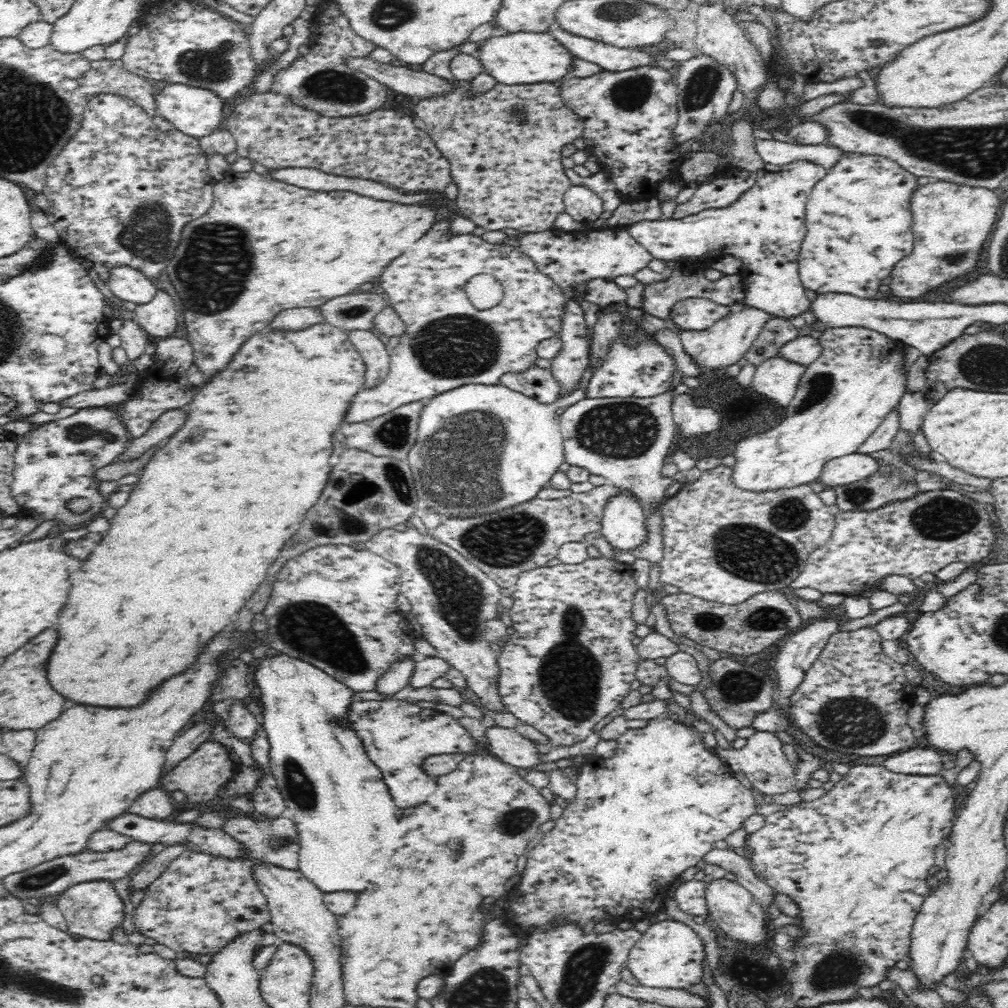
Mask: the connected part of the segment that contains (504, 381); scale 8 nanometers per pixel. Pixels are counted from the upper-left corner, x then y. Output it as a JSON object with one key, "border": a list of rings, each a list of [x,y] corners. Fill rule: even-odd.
{"border":[[[536,358],[536,362],[524,372],[508,372],[500,378],[500,385],[535,398],[538,402],[550,404],[560,398],[562,387],[556,381],[550,367],[550,360]]]}

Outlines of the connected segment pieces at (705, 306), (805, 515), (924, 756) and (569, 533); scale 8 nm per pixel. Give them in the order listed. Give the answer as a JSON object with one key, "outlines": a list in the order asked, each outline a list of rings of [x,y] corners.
{"outlines":[[[[687,298],[674,304],[670,319],[680,331],[708,330],[735,307],[722,306],[707,298]]],[[[719,465],[712,470],[704,470],[700,478],[691,483],[684,483],[681,489],[670,497],[661,506],[661,532],[663,542],[663,557],[659,562],[660,577],[659,580],[664,584],[673,584],[678,586],[680,592],[693,594],[698,598],[722,604],[735,605],[748,600],[755,594],[766,591],[787,591],[789,584],[804,570],[810,553],[820,548],[832,536],[835,527],[835,516],[837,506],[834,504],[828,506],[823,503],[819,494],[814,492],[809,485],[800,485],[792,488],[779,488],[778,490],[769,490],[766,492],[748,491],[739,489],[736,483],[732,481],[733,468],[728,465]]],[[[924,747],[924,750],[906,750],[890,755],[884,760],[884,767],[900,774],[939,774],[947,755],[936,748]]],[[[595,486],[585,493],[572,493],[558,499],[533,498],[507,509],[477,517],[448,517],[431,535],[457,550],[501,587],[513,589],[518,577],[556,558],[558,549],[568,542],[580,542],[586,534],[601,530],[601,518],[607,500],[621,493],[616,486]]]]}

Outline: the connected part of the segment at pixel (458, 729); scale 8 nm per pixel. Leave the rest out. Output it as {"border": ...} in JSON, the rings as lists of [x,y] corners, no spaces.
{"border":[[[400,700],[354,701],[343,726],[356,731],[368,758],[380,769],[395,806],[420,806],[436,790],[436,780],[422,772],[424,758],[434,754],[476,754],[481,752],[471,733],[458,720],[436,710],[420,708]]]}

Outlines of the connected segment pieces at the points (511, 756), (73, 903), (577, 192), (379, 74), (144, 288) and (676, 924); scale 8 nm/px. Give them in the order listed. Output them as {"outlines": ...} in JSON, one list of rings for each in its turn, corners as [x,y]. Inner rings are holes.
{"outlines":[[[[492,726],[486,730],[486,752],[502,762],[527,770],[545,768],[540,760],[543,749],[528,738],[515,732],[514,728]]],[[[110,880],[84,881],[71,886],[62,892],[55,904],[62,911],[68,933],[76,938],[91,938],[92,940],[110,940],[112,931],[121,928],[124,922],[124,902],[116,893],[114,883]]],[[[580,185],[570,186],[570,189],[565,193],[563,205],[566,208],[565,212],[579,223],[594,223],[604,212],[600,196]]],[[[348,57],[345,65],[406,96],[420,96],[423,99],[453,89],[451,82],[438,78],[435,74],[428,74],[410,66],[401,67],[378,62],[370,57]]],[[[130,266],[110,270],[106,284],[116,298],[132,304],[146,304],[158,292],[150,278]]],[[[664,920],[650,924],[642,938],[630,949],[626,967],[640,984],[656,988],[687,989],[702,978],[704,943],[690,926],[676,920]]]]}

